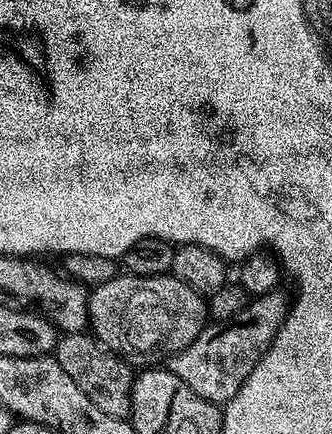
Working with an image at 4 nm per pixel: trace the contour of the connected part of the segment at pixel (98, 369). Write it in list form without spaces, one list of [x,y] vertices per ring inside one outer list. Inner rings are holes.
[[[93,333],[66,334],[59,337],[58,345],[52,351],[58,359],[60,368],[76,380],[76,384],[108,416],[126,418],[130,413],[130,387],[132,370],[115,351],[106,349]],[[131,373],[131,374],[130,374]]]

